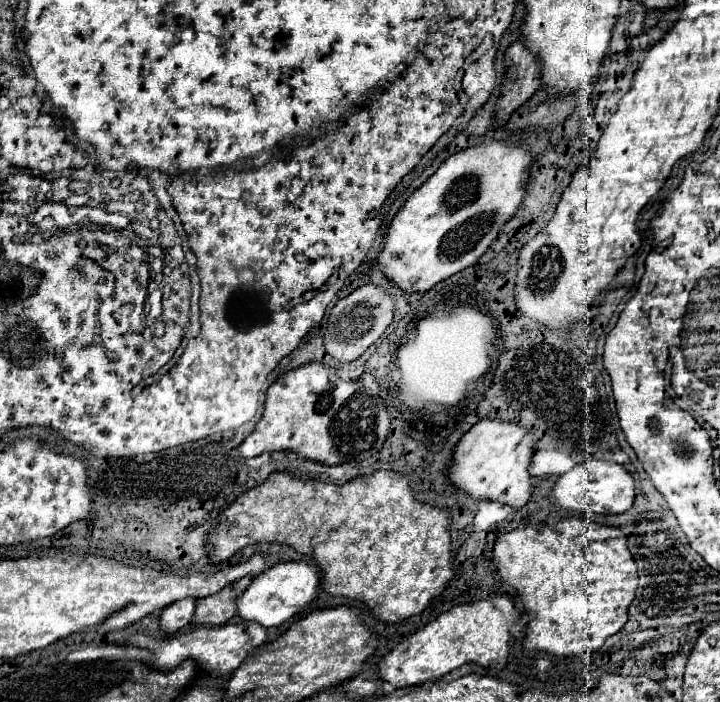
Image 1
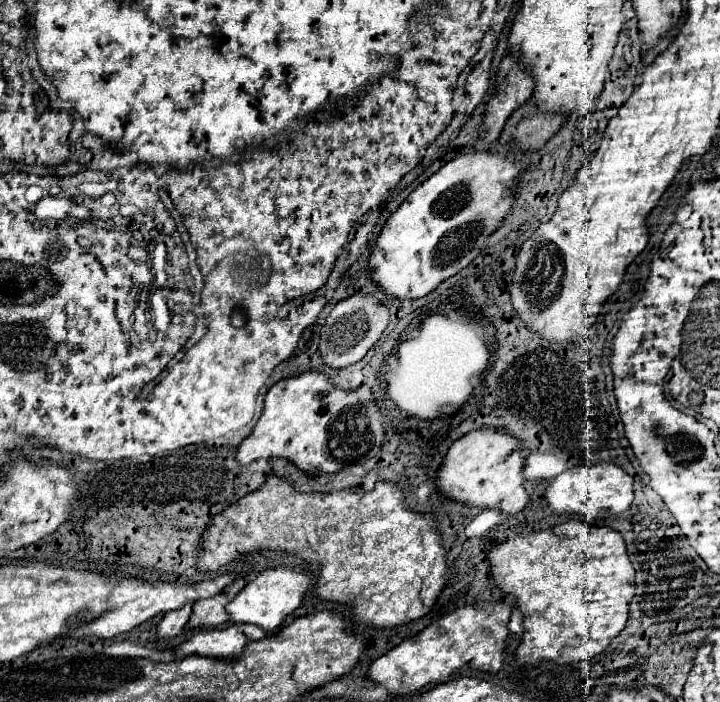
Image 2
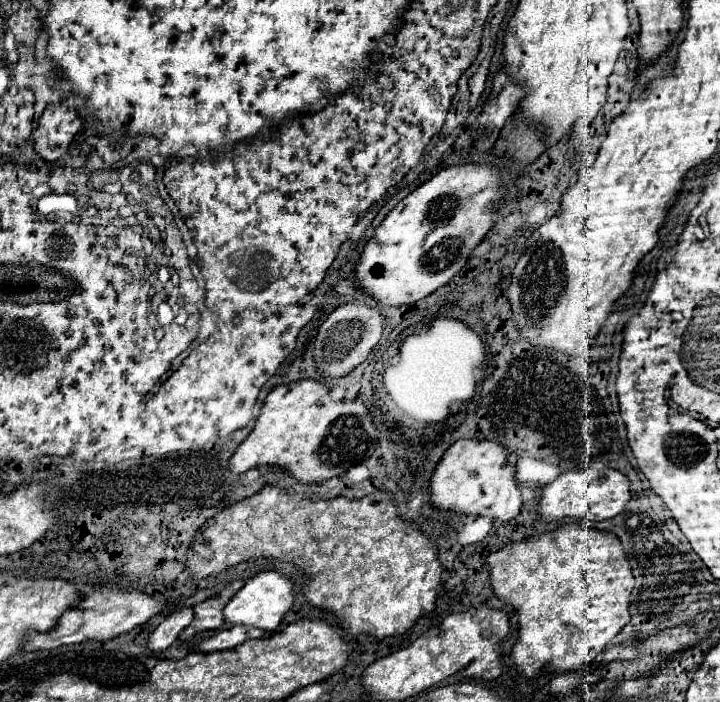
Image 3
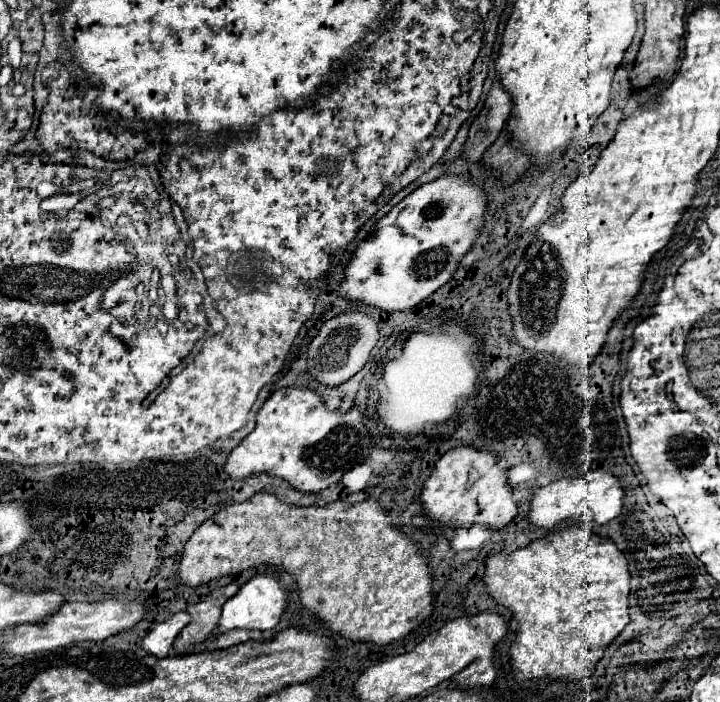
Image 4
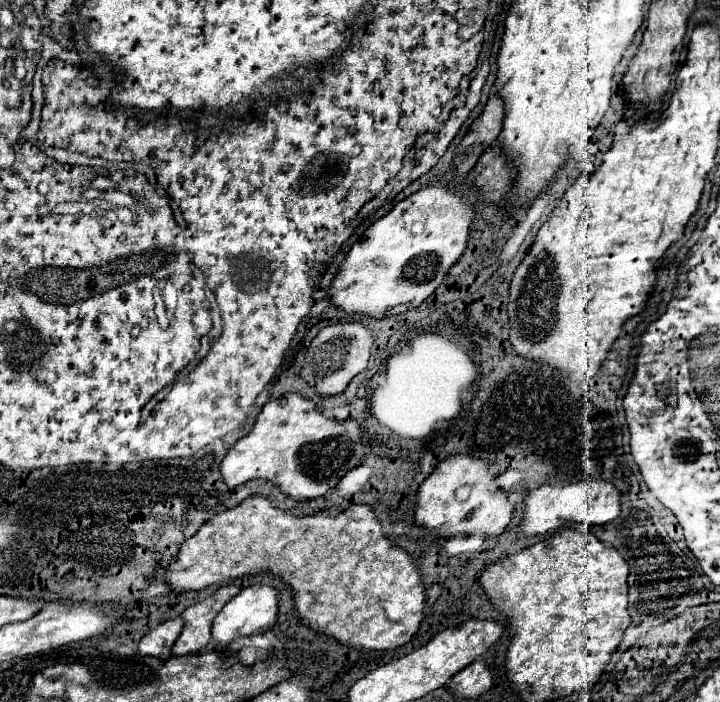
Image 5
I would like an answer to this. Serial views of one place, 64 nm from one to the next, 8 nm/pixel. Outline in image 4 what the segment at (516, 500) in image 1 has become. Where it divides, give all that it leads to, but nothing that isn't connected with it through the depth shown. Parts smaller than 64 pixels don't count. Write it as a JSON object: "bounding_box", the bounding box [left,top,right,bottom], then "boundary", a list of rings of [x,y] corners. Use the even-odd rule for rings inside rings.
{"bounding_box":[420,446,518,530],"boundary":[[[470,446],[448,450],[436,462],[430,478],[424,482],[420,502],[430,520],[450,528],[470,528],[480,524],[500,530],[518,512],[518,506],[512,500],[512,488],[506,482],[506,470],[498,468],[498,458]]]}

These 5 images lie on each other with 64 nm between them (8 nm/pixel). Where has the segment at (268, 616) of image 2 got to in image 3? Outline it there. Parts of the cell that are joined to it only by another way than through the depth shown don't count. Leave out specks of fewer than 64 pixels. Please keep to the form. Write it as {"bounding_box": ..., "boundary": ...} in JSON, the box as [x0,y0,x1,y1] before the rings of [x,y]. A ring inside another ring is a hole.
{"bounding_box":[224,572,294,632],"boundary":[[[262,572],[262,574],[256,574],[224,606],[224,622],[226,624],[232,624],[232,626],[236,626],[236,624],[256,626],[256,628],[262,628],[266,632],[274,632],[280,626],[284,614],[294,604],[292,588],[294,588],[292,580],[288,580],[286,576],[282,576],[278,572]]]}

